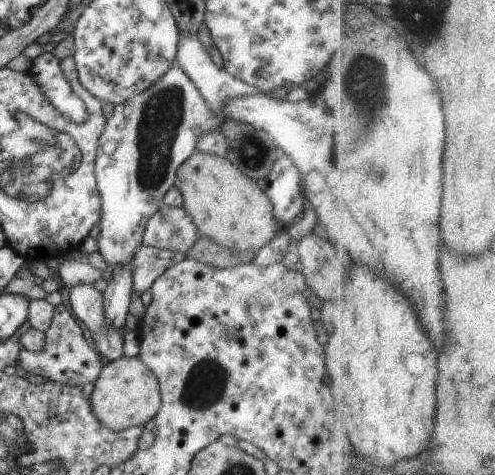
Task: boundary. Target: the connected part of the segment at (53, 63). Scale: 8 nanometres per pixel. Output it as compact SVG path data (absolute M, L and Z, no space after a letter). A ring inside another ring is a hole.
M43 52L31 60L26 73L34 84L42 88L42 94L58 114L76 124L86 120L86 108L80 98L72 93L69 71L64 71L51 52Z

